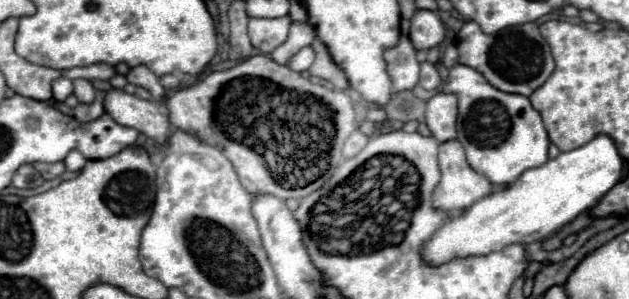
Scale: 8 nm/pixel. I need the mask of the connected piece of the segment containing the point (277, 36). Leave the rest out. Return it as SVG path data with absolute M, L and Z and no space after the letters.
M290 16L284 18L250 18L248 32L252 46L260 52L272 52L288 38L288 28L292 20Z

